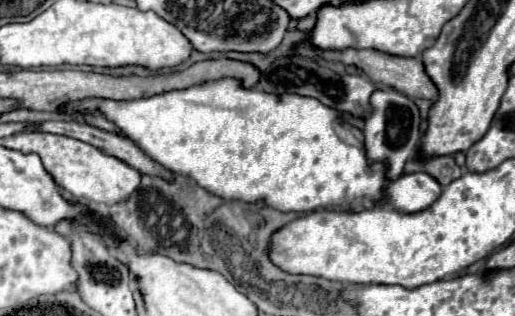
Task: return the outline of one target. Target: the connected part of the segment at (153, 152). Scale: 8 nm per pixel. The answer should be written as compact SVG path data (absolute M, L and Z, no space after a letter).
M219 78L203 84L195 84L183 90L171 90L149 98L135 100L107 100L85 98L77 102L61 104L59 110L65 116L79 118L83 114L101 112L117 130L135 142L151 160L159 162L173 174L193 178L207 192L223 200L241 200L245 204L265 204L279 212L313 212L313 210L347 210L361 212L367 204L385 200L391 208L413 214L431 206L439 194L439 182L425 174L401 174L395 180L385 176L385 162L367 164L363 132L347 124L339 110L321 104L317 98L299 94L271 94L255 88L245 88L237 78Z

